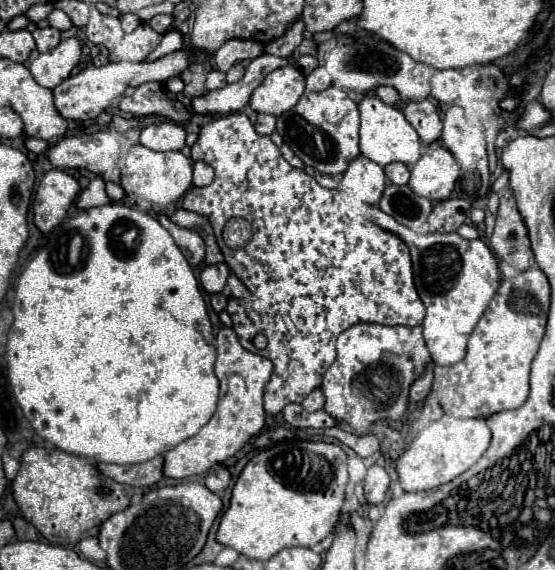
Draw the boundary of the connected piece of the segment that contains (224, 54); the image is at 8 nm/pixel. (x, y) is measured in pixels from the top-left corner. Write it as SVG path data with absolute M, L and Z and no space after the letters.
M231 39L215 53L215 65L219 71L227 73L235 61L255 59L263 53L263 45L251 39Z

